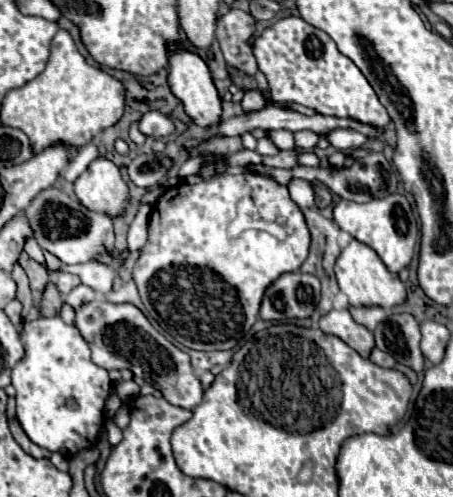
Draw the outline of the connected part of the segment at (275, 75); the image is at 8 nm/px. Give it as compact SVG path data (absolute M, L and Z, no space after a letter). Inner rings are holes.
M285 17L265 29L253 41L253 55L259 71L265 73L273 101L293 101L323 113L323 115L345 115L343 111L363 111L363 121L375 127L387 127L389 113L379 103L373 87L367 83L363 73L353 65L351 59L341 55L335 41L305 23L301 17Z

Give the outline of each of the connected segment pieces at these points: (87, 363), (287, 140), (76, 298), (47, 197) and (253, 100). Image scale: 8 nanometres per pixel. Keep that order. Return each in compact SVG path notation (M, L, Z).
M59 315L49 319L39 317L23 325L21 343L25 347L25 359L13 367L11 379L13 379L13 387L17 389L17 419L23 431L27 433L27 437L39 447L61 453L65 459L73 457L75 453L87 447L97 445L99 431L103 427L105 401L111 393L111 383L107 371L91 361L89 347L85 339L79 335L77 327L67 325Z
M277 129L277 131L265 131L267 137L279 147L279 149L295 149L295 141L293 141L293 133L285 131L285 129Z
M77 285L67 297L65 297L65 301L73 307L73 309L77 309L79 305L83 305L83 303L89 303L89 301L93 301L97 297L97 293L91 289L91 287L87 287L87 285Z
M43 189L25 209L25 217L39 247L59 257L65 265L87 263L91 259L113 263L113 221L107 215L87 211L87 207L83 207L77 199L71 199L61 189Z
M247 91L243 101L241 101L241 107L245 113L255 113L255 111L261 111L265 107L265 99L259 91Z

